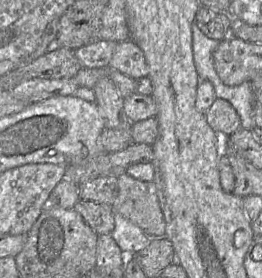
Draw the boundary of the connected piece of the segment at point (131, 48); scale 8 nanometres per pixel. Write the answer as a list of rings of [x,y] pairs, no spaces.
[[[132,39],[116,44],[109,67],[135,80],[149,75],[145,55]]]

